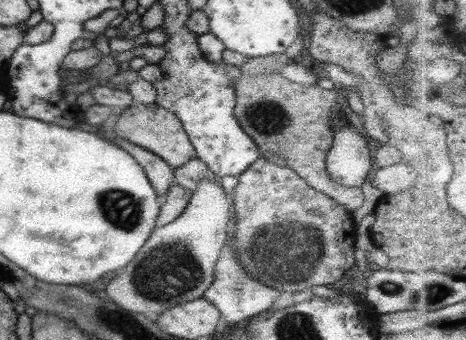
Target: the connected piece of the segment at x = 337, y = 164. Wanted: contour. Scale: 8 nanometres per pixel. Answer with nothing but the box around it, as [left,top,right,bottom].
[326,125,372,187]

